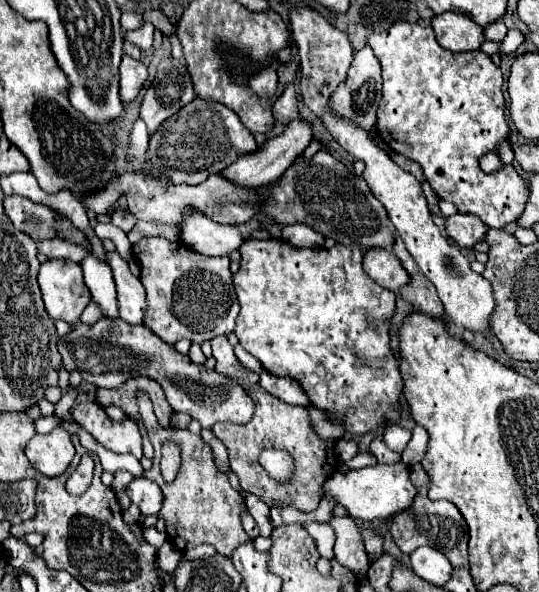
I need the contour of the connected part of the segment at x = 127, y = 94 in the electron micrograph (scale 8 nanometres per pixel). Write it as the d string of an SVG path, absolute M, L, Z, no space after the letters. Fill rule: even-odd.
M124 55L120 63L120 99L124 103L130 103L138 97L142 83L148 77L148 69L144 63Z

